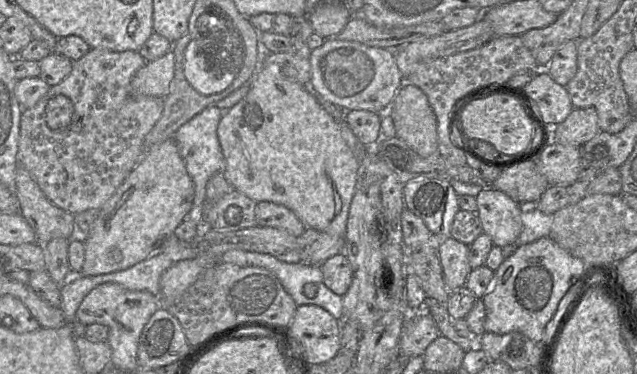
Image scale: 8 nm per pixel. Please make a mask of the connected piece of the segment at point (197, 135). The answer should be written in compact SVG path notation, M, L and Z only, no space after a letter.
M217 105L206 107L189 121L183 124L174 134L179 152L185 163L186 170L194 184L194 199L187 219L197 226L202 222L203 202L206 198L206 184L210 177L224 169L225 159L219 143L217 128L224 111Z

